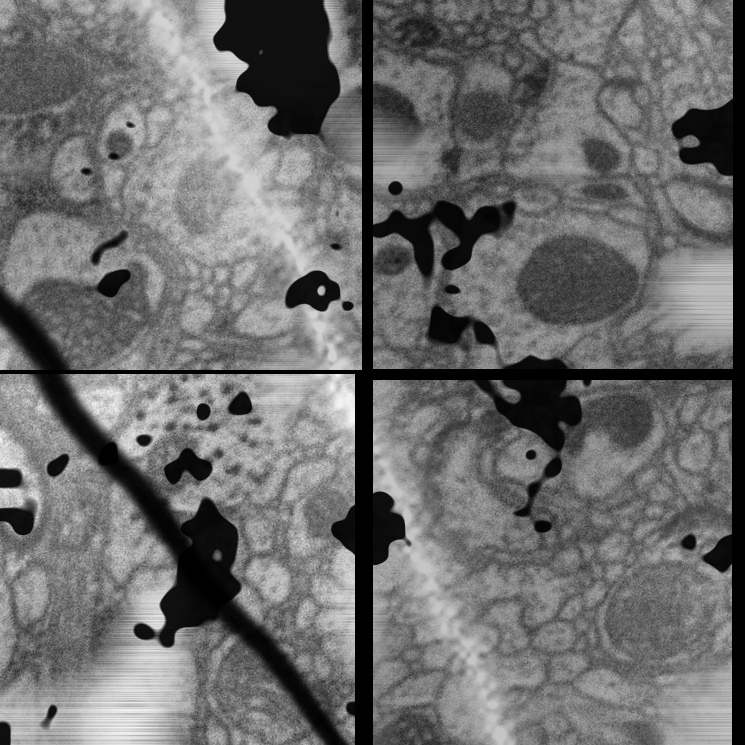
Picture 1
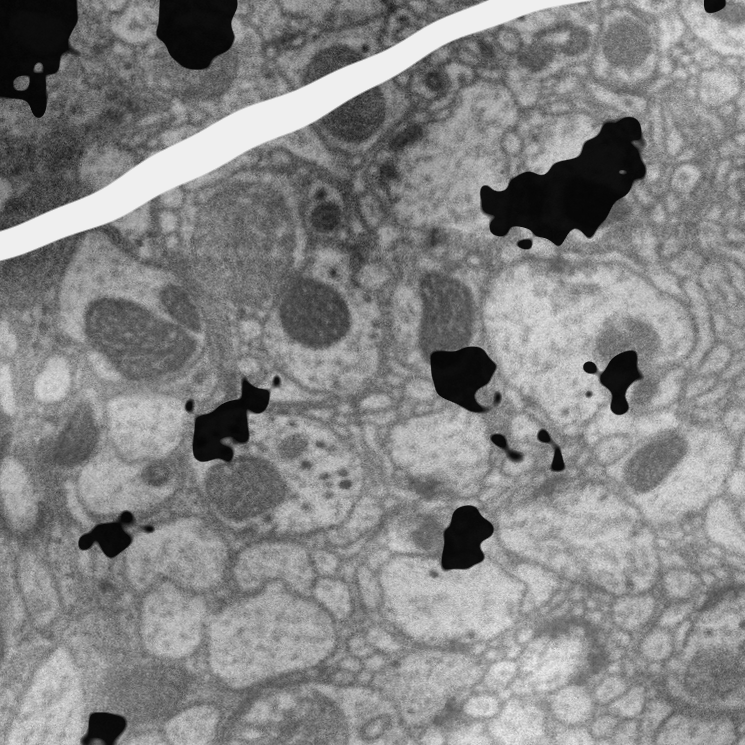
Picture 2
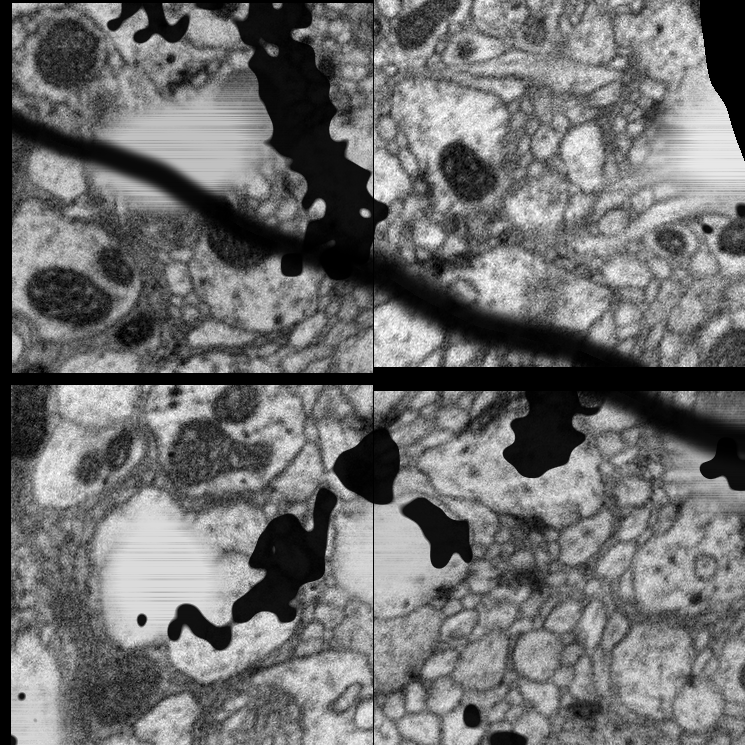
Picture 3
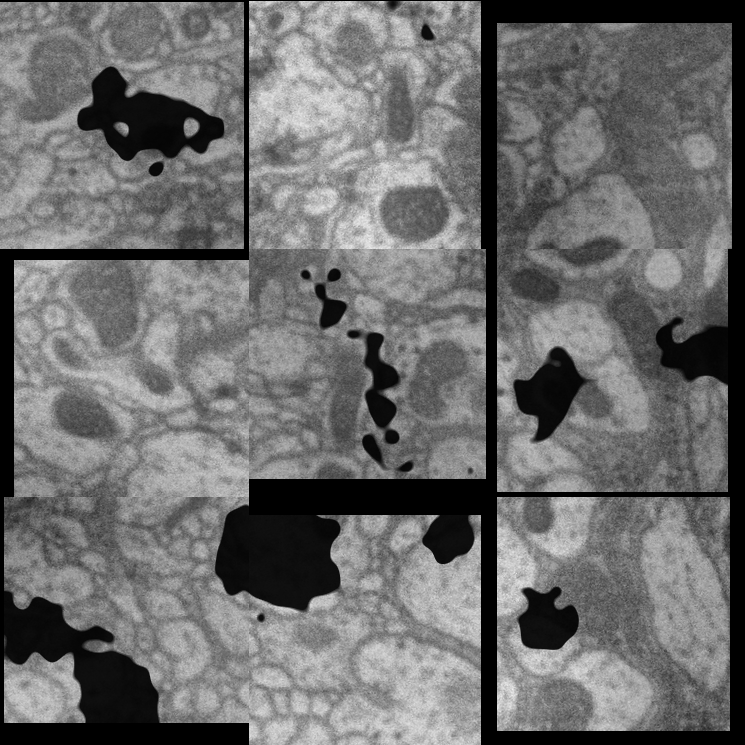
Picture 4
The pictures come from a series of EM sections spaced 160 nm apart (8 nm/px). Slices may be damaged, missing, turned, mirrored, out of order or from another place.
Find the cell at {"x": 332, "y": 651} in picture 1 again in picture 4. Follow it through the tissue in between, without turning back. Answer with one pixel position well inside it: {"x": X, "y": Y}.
{"x": 317, "y": 650}

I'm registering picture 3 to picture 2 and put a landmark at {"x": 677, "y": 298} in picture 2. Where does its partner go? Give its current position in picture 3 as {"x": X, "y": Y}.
{"x": 580, "y": 272}

